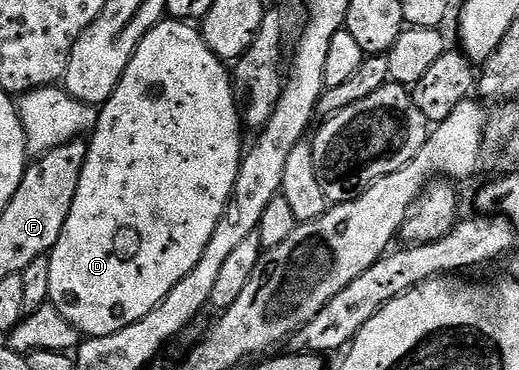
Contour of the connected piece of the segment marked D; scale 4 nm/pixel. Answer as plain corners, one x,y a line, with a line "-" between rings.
162,20
151,32
145,34
138,44
118,88
108,97
107,102
98,110
98,132
90,138
90,157
84,162
82,180
78,180
78,192
74,196
74,204
70,204
70,216
66,216
66,228
62,228
62,236
58,236
58,244
54,244
50,260
50,292
48,302
70,320
74,329
89,338
110,336
110,332
122,332
130,324
142,320
166,295
202,260
202,252
206,252
206,244
210,244
210,236
214,236
214,228
222,224
226,211
232,201
232,189
238,180
240,163
246,153
244,146
245,127
242,125
242,110
238,105
238,91
234,85
233,75
229,67
206,44
203,34
195,25
184,20

